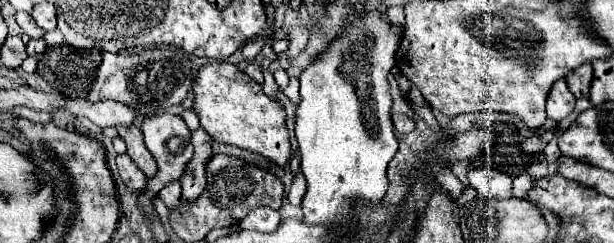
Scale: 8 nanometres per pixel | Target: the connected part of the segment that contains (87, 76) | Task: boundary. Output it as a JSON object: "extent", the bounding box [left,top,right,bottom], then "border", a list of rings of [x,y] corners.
{"extent":[38,47,100,99],"border":[[[48,47],[38,61],[38,73],[64,97],[84,99],[100,67],[100,51]]]}

